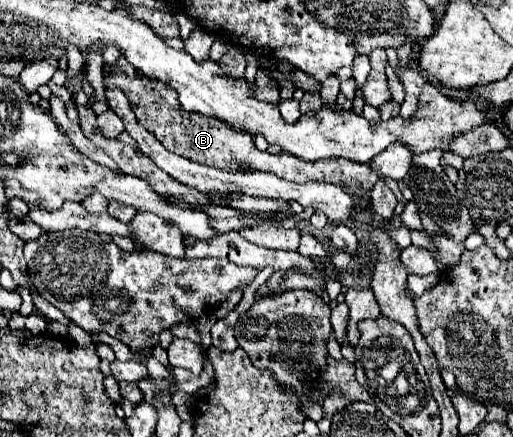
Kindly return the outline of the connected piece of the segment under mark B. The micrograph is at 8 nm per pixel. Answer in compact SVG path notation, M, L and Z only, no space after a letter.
M118 57L118 61L114 65L110 65L110 69L104 67L102 77L104 77L106 89L122 89L124 91L134 115L138 117L138 121L142 123L144 129L148 129L168 151L182 155L190 161L198 161L198 163L204 163L210 167L222 167L222 169L230 169L230 171L238 171L240 167L252 167L256 171L268 171L268 173L274 173L274 175L294 181L294 183L306 183L312 179L320 179L320 181L330 181L336 185L350 185L350 181L358 181L358 185L362 185L366 189L366 199L370 197L370 189L378 181L378 173L370 167L370 163L356 163L350 159L346 159L346 161L344 159L322 159L322 161L318 161L318 165L312 165L312 163L302 161L302 159L288 155L288 153L280 153L280 155L270 155L268 151L262 153L256 149L252 135L242 133L242 131L234 131L234 129L230 129L230 125L226 125L224 121L218 121L214 117L202 117L202 113L184 111L180 107L178 93L170 85L166 85L158 79L150 79L150 77L140 75L126 61L126 57Z

